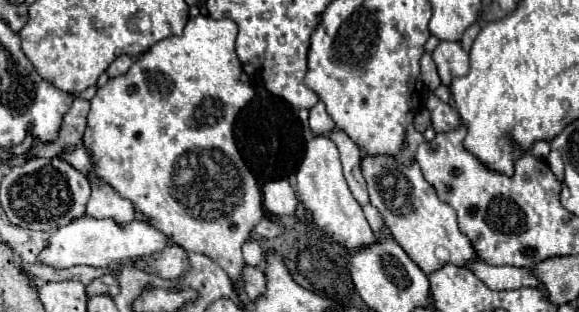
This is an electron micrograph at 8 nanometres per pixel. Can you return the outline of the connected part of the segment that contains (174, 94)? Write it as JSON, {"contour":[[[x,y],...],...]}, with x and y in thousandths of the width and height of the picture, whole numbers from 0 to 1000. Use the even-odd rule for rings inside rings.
{"contour":[[[364,51],[326,58],[316,115],[295,115],[295,128],[285,122],[285,128],[264,141],[240,192],[230,199],[230,212],[216,237],[185,256],[185,269],[168,288],[164,314],[157,321],[157,353],[154,353],[154,372],[150,372],[150,417],[147,417],[143,449],[147,449],[147,474],[157,487],[157,513],[161,513],[157,551],[161,551],[164,571],[188,590],[209,635],[226,641],[233,673],[240,673],[254,699],[254,718],[264,724],[268,737],[295,756],[302,782],[316,788],[323,808],[354,814],[364,833],[371,833],[378,853],[385,853],[389,872],[396,878],[402,917],[420,936],[416,878],[420,878],[420,859],[423,859],[423,833],[416,821],[416,788],[427,769],[427,756],[434,750],[437,724],[444,724],[444,712],[458,692],[458,679],[454,679],[454,660],[451,660],[451,609],[447,609],[437,558],[423,532],[423,519],[420,519],[420,506],[416,506],[416,494],[406,468],[406,442],[402,442],[402,391],[406,391],[409,359],[440,308],[440,288],[430,269],[420,269],[413,256],[420,218],[416,218],[416,199],[406,173],[406,115],[409,115],[409,77],[396,58],[385,58],[385,64],[371,64]]]}

